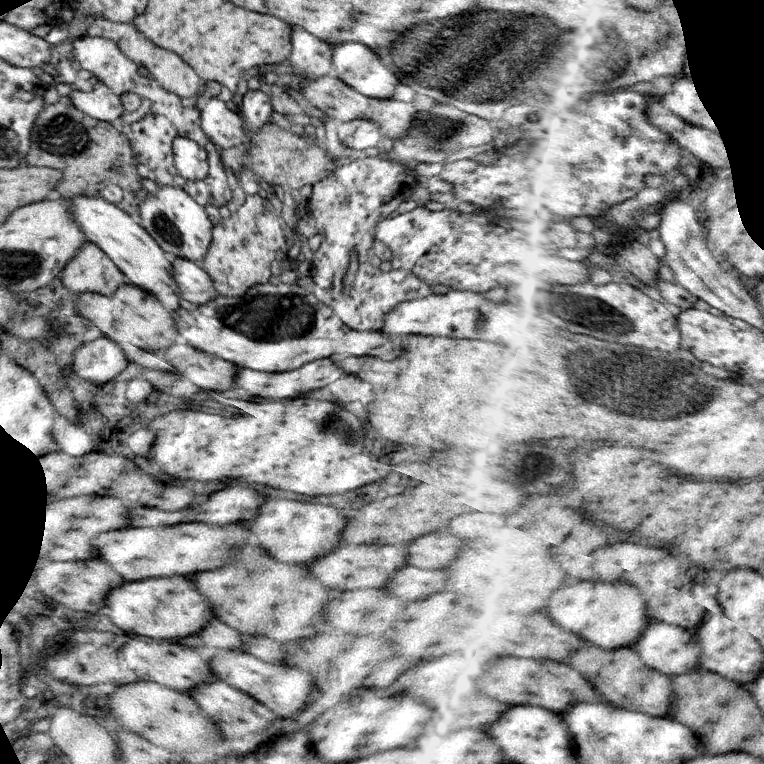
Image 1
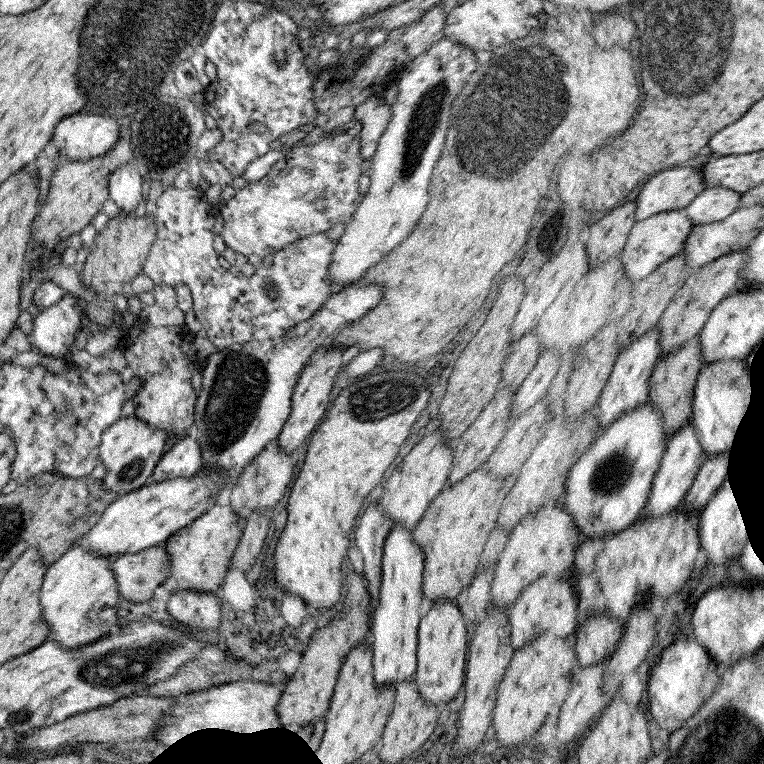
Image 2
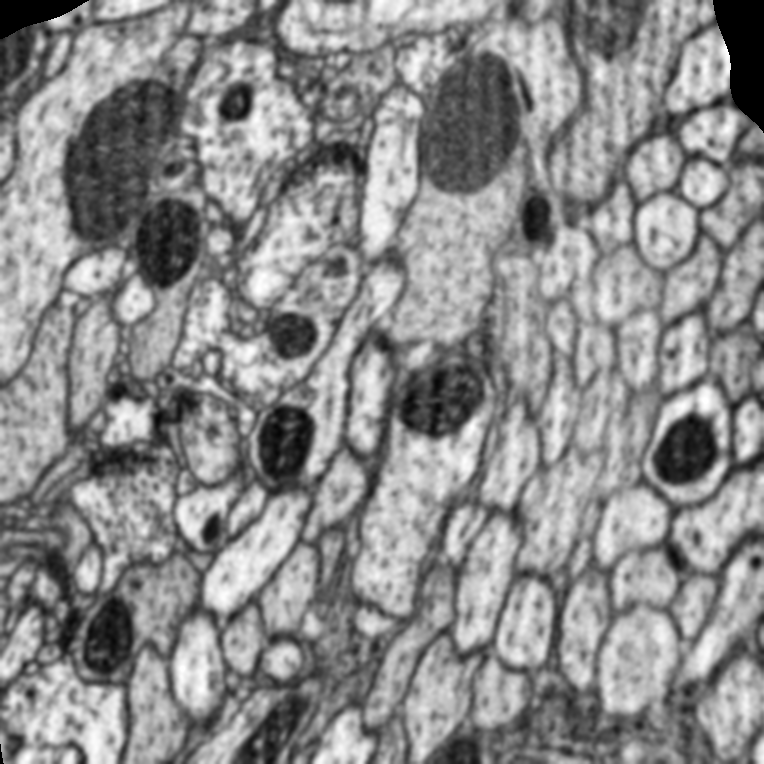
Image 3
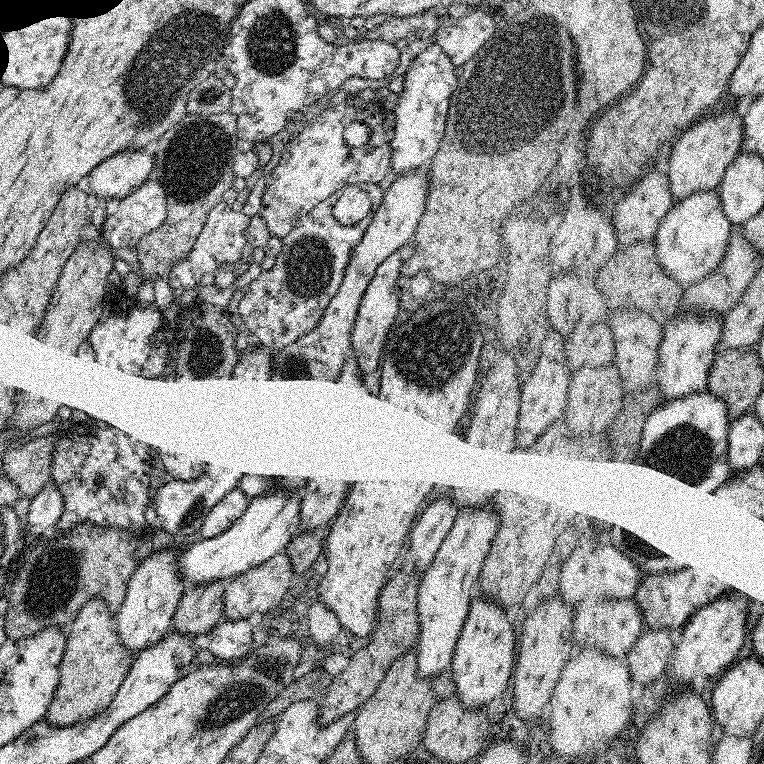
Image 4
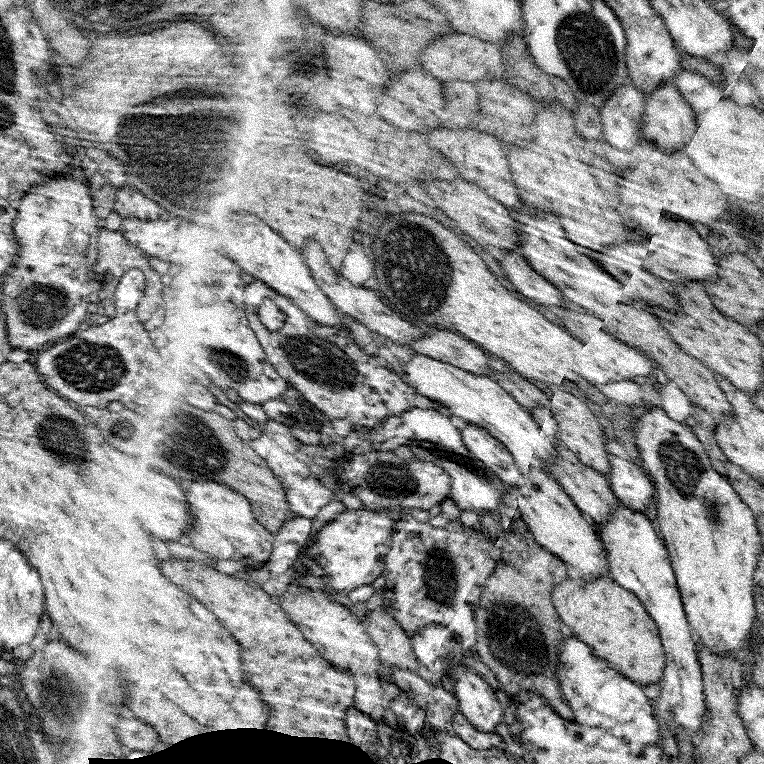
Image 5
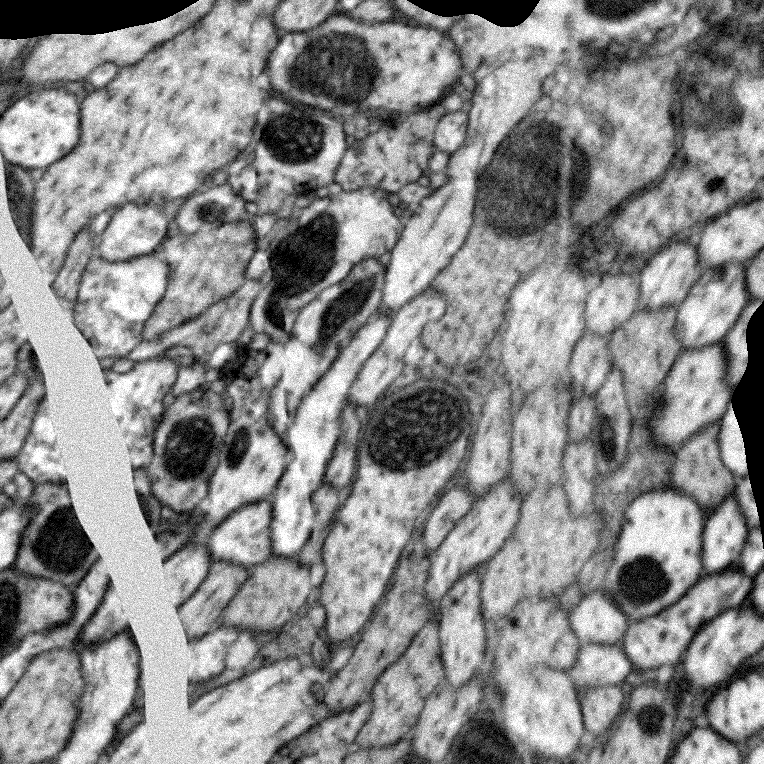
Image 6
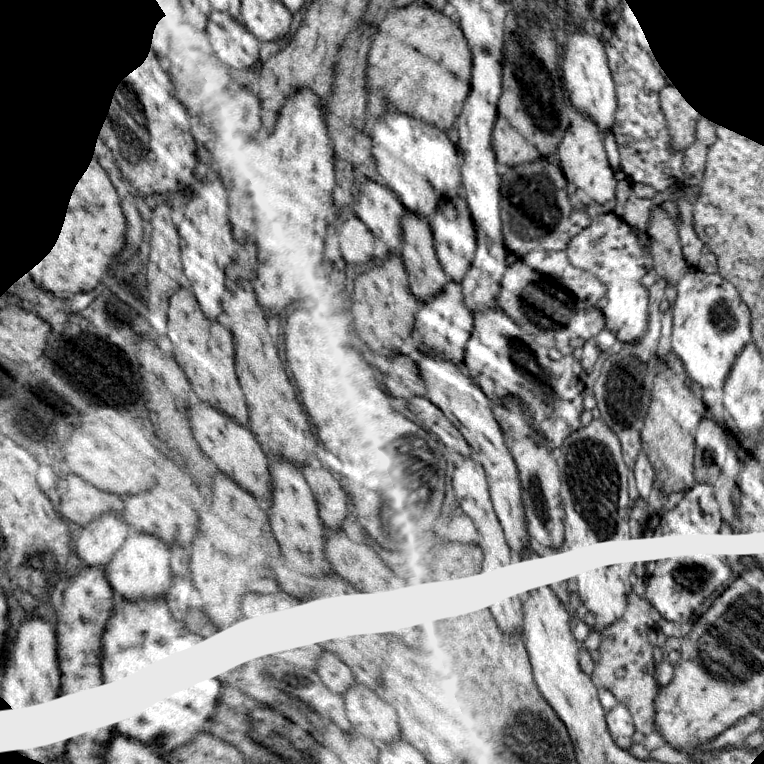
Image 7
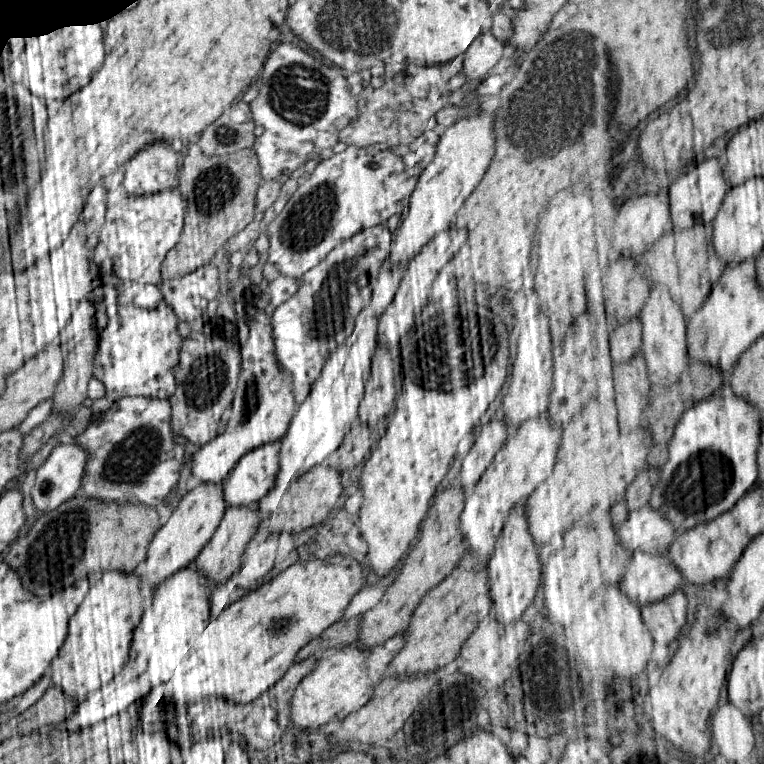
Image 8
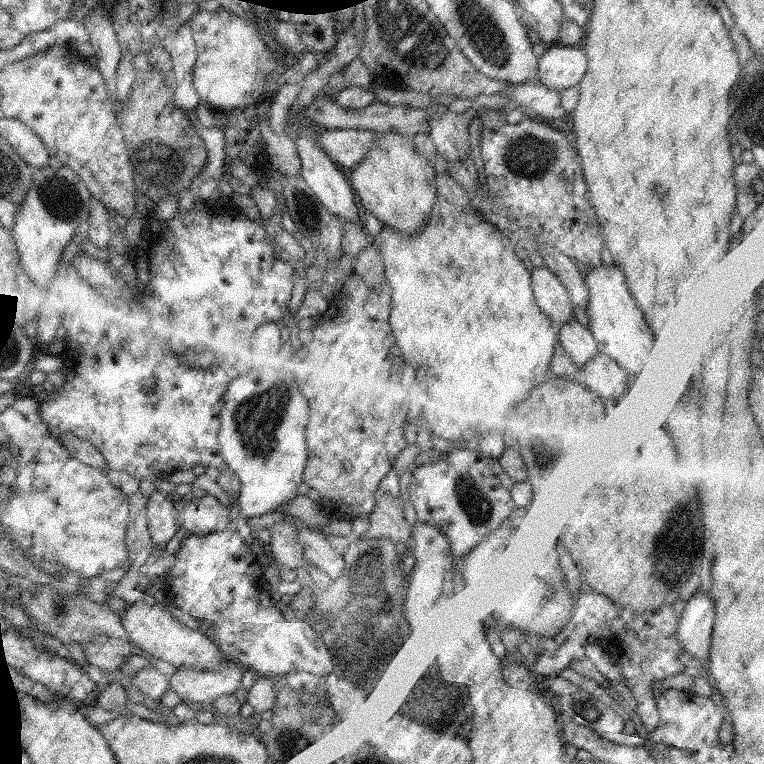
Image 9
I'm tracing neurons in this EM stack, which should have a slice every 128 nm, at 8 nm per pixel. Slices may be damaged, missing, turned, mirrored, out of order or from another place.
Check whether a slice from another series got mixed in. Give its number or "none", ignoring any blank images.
9

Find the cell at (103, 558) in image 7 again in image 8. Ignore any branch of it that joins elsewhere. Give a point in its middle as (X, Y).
(650, 579)

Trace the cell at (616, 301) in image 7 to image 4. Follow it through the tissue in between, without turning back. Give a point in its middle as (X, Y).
(126, 340)

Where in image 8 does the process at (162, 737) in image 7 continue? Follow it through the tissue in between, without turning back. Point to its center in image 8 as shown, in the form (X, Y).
(714, 457)

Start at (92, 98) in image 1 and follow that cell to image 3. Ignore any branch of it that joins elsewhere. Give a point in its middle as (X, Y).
(87, 576)

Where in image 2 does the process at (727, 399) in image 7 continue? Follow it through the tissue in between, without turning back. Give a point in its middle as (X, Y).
(83, 135)

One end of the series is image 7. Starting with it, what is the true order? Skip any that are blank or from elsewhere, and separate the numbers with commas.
7, 6, 8, 5, 4, 3, 2, 1

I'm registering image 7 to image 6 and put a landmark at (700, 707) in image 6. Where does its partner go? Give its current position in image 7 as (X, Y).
(8, 576)

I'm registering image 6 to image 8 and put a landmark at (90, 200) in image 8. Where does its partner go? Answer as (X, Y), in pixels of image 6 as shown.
(59, 274)

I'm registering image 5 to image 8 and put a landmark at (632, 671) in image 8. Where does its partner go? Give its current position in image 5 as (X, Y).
(752, 114)

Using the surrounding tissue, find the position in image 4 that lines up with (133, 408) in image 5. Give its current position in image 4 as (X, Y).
(239, 96)

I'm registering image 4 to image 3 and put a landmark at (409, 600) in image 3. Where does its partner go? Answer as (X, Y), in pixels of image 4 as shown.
(362, 628)

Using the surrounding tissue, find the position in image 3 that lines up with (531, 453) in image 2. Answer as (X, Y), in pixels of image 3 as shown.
(598, 450)

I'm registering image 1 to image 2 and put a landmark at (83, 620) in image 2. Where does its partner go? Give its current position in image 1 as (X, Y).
(32, 255)

